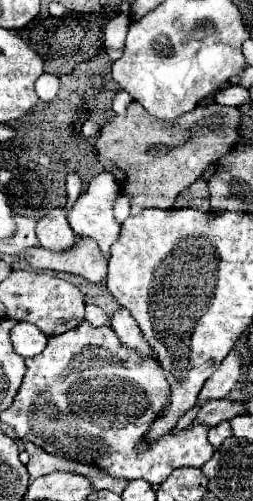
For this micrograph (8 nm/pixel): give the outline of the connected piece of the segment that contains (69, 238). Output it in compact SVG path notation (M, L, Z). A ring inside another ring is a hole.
M52 208L48 216L38 220L36 234L38 234L40 246L52 252L66 252L76 244L76 234L72 232L62 208Z

